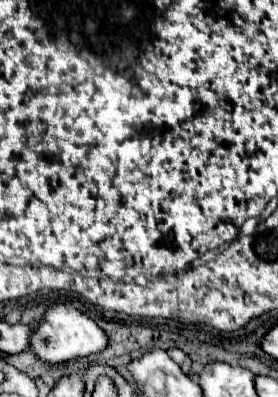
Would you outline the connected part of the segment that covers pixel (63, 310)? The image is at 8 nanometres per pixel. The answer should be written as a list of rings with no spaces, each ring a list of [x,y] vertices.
[[[73,304],[47,306],[47,312],[41,316],[41,320],[35,326],[35,332],[29,338],[29,350],[33,350],[33,354],[47,364],[61,364],[73,358],[97,354],[105,346],[107,346],[105,332],[89,316],[79,312]]]

